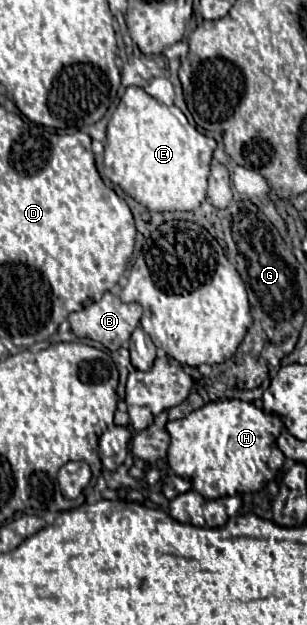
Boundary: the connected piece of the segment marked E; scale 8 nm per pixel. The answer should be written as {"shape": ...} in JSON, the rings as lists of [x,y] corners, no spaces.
{"shape":[[[129,86],[107,124],[105,176],[151,212],[197,210],[207,194],[207,178],[213,150],[215,140],[199,134],[195,127],[187,122],[185,114],[179,108],[161,104],[139,86]]]}

